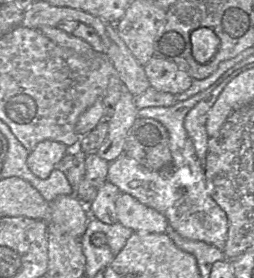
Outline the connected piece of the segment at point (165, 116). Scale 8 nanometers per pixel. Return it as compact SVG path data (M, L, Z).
M210 86L170 107L147 107L137 110L137 116L154 119L166 128L172 163L169 167L159 171L150 171L134 159L122 154L109 163L107 181L115 185L120 192L131 195L144 205L164 215L170 228L181 237L202 241L222 249L227 240L228 219L226 213L212 199L207 190L203 166L184 128L187 113L213 90L214 86Z

